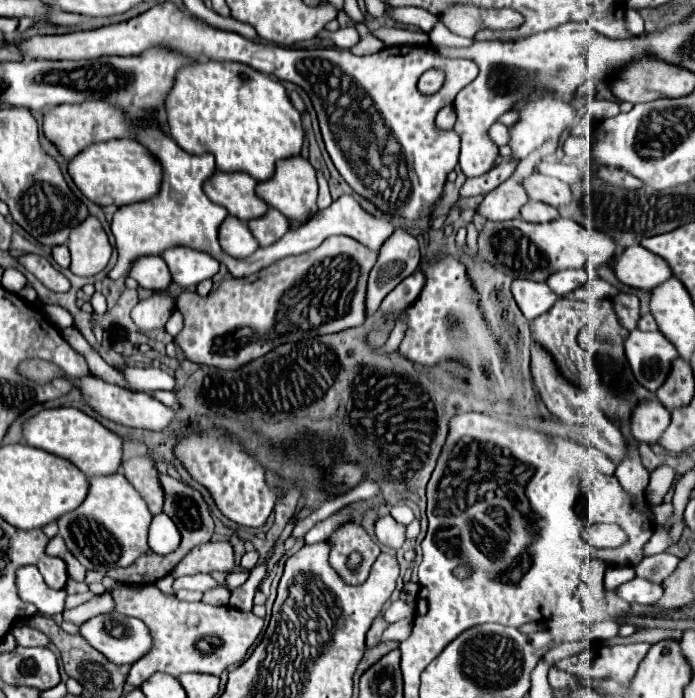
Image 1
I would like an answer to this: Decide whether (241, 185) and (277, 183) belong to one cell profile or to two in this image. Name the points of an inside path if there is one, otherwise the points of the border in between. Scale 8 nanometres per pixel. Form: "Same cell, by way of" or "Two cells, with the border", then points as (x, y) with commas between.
Two cells, with the border (257, 182), (255, 189), (256, 196), (264, 200), (264, 202), (266, 202), (266, 204), (268, 204), (269, 207)

